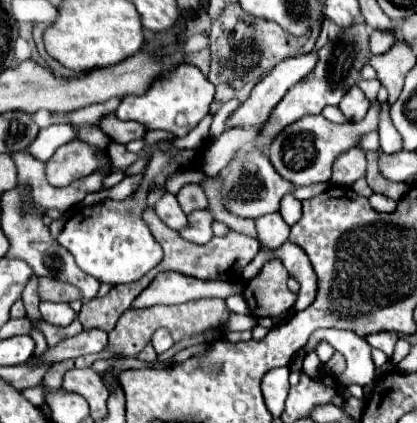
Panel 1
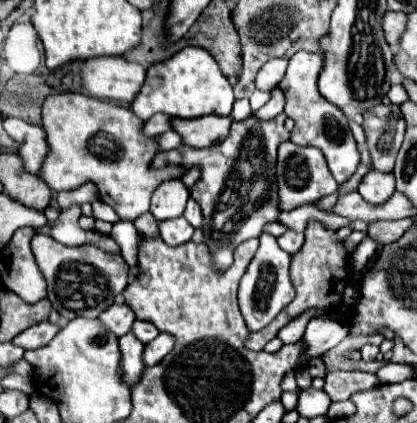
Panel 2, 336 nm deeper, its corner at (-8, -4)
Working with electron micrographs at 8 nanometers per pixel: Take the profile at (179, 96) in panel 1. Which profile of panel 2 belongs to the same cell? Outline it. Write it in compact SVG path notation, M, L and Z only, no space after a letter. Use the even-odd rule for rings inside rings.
M198 46L182 48L170 60L154 64L148 72L148 80L150 78L160 78L158 86L144 82L140 94L132 102L132 112L144 122L158 112L164 112L176 118L200 118L214 112L220 116L226 116L232 112L232 104L234 104L232 86L228 78L220 72L214 56L204 48L198 48ZM160 70L166 70L166 74Z

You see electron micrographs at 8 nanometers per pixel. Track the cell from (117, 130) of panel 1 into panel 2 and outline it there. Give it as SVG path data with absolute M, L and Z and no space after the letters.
M208 114L202 118L192 118L192 120L182 120L182 118L174 118L174 130L182 136L184 144L194 146L194 148L206 148L212 144L222 142L232 126L232 116L216 116L216 114Z

